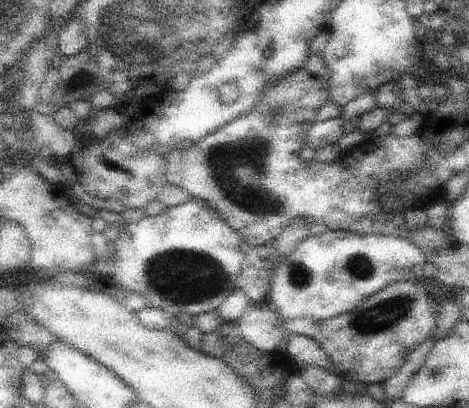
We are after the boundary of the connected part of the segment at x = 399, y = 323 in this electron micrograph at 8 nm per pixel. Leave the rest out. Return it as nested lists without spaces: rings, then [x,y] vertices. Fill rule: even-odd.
[[[400,281],[373,294],[352,312],[325,321],[282,318],[281,323],[289,332],[304,334],[318,342],[334,363],[332,372],[342,380],[382,385],[402,368],[412,350],[426,339],[433,339],[440,310],[441,306],[430,296],[423,281]]]

